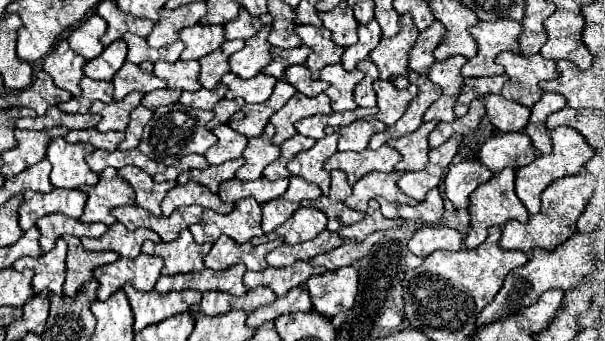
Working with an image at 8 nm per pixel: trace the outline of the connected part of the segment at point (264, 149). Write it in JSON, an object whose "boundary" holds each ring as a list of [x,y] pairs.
{"boundary":[[[268,123],[260,137],[248,141],[248,147],[244,149],[244,155],[242,155],[246,163],[236,171],[236,179],[240,181],[260,179],[266,165],[270,165],[280,157],[280,149],[272,145],[272,137],[274,137],[274,127]]]}

